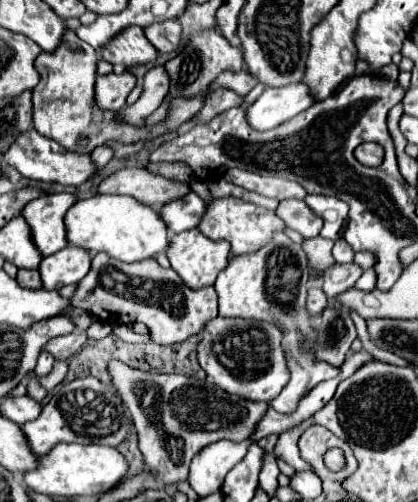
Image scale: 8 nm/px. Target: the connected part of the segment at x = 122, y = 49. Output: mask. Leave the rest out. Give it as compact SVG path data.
M127 27L121 33L115 35L115 39L111 39L103 49L101 49L101 57L105 61L109 61L111 65L123 65L123 67L135 67L141 63L149 63L157 57L159 53L155 53L155 47L151 47L151 43L147 43L143 29L141 27Z

